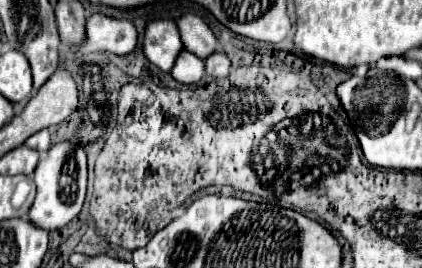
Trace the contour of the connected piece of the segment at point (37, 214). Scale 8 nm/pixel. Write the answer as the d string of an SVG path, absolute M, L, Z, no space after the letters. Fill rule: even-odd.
M69 142L51 146L47 152L47 158L43 158L37 164L35 186L37 186L37 196L29 210L29 220L33 224L37 224L37 228L45 228L47 232L67 226L81 212L83 200L85 200L87 166L85 166L85 158L83 158L83 152L79 150L79 146L73 146ZM69 162L77 162L77 164L69 164ZM61 174L63 174L63 188L59 184Z

